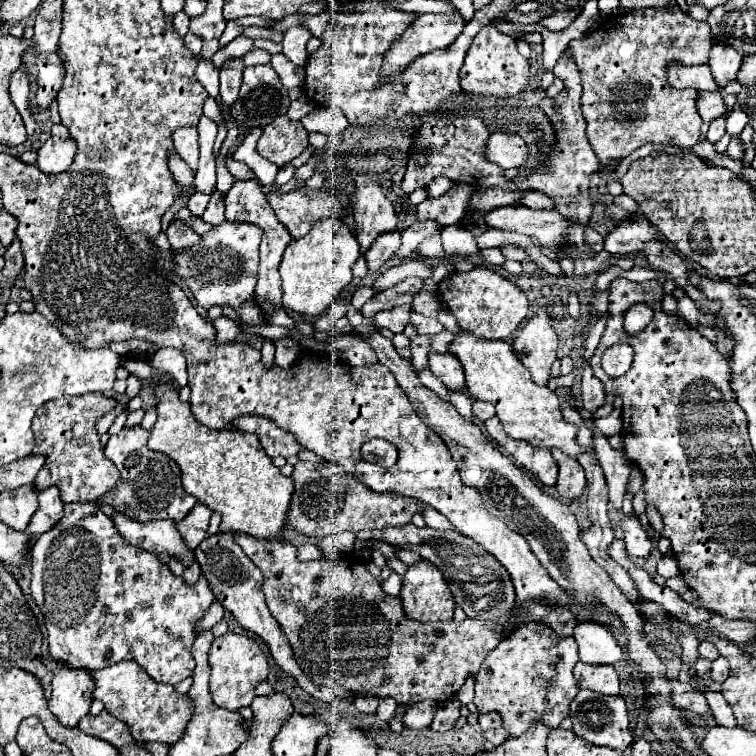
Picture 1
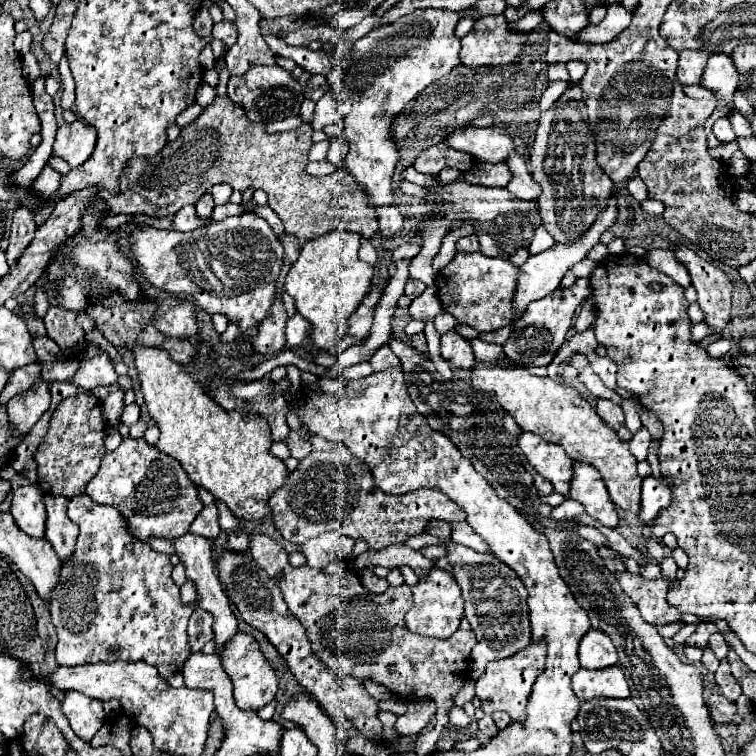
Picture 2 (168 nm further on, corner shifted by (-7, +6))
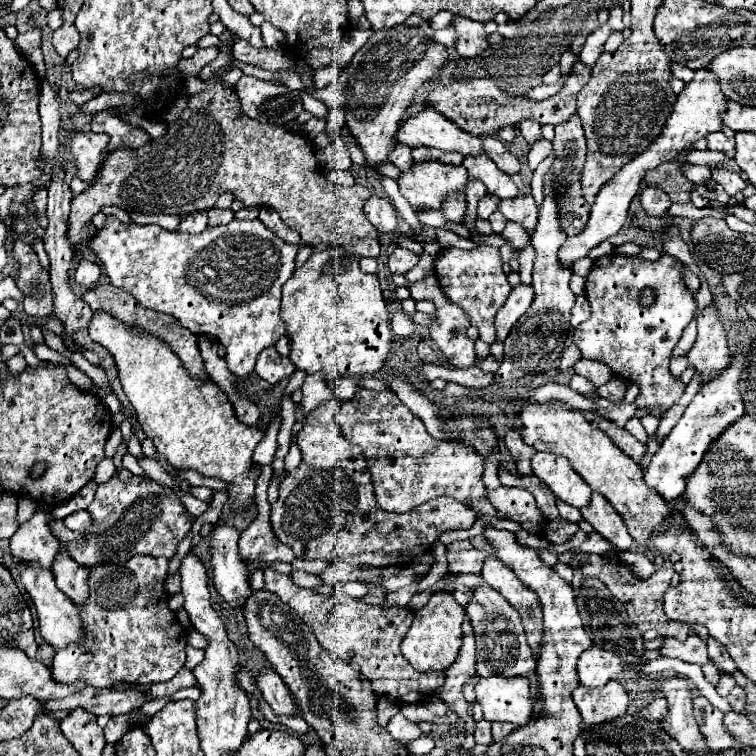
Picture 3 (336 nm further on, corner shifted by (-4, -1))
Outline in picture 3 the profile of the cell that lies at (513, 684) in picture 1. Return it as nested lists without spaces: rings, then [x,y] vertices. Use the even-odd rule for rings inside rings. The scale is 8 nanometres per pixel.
[[[525,676],[479,678],[475,694],[477,702],[483,708],[485,720],[489,722],[499,720],[521,726],[525,724],[525,720],[529,720],[533,698],[529,678]]]

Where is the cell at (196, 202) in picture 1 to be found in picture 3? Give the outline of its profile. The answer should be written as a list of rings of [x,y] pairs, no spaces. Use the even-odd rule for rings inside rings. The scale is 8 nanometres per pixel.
[[[193,212],[189,216],[183,218],[183,222],[179,224],[179,232],[189,232],[189,234],[197,234],[201,230],[207,228],[207,212]]]

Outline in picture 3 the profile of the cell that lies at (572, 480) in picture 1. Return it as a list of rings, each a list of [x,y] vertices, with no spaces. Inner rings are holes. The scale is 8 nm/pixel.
[[[593,492],[589,506],[581,508],[579,512],[603,538],[613,542],[617,548],[621,548],[621,550],[631,548],[633,540],[621,520],[621,516],[617,516],[615,508],[607,502],[607,498],[603,498],[603,494]]]

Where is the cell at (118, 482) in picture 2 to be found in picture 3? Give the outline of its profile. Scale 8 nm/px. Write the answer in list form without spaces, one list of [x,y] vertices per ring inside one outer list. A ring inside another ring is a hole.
[[[115,472],[113,478],[105,484],[99,484],[95,500],[89,504],[89,514],[93,516],[93,526],[86,534],[75,534],[63,523],[63,520],[49,520],[49,528],[57,536],[69,554],[83,566],[125,562],[133,554],[165,556],[173,558],[177,544],[191,530],[195,518],[189,514],[179,498],[179,494],[163,484],[157,484],[145,476],[131,476],[127,482]]]

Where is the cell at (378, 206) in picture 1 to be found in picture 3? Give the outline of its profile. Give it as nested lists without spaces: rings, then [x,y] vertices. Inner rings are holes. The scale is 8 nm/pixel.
[[[409,16],[405,24],[377,30],[333,84],[315,90],[315,98],[323,100],[329,110],[343,108],[345,122],[357,138],[369,170],[375,170],[381,162],[389,162],[389,154],[399,144],[395,134],[415,98],[415,92],[447,62],[447,48],[437,44],[433,34],[435,30],[431,28],[431,22],[421,16]]]

